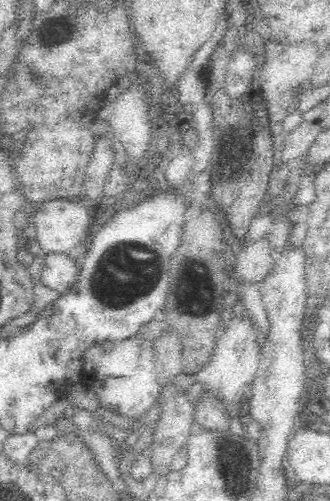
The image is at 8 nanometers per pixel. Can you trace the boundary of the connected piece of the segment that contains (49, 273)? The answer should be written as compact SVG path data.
M48 253L44 256L41 256L38 260L38 271L40 273L36 274L40 281L48 286L51 290L55 290L56 292L65 292L69 286L73 286L75 284L78 274L80 273L80 263L75 262L70 257L71 253Z

